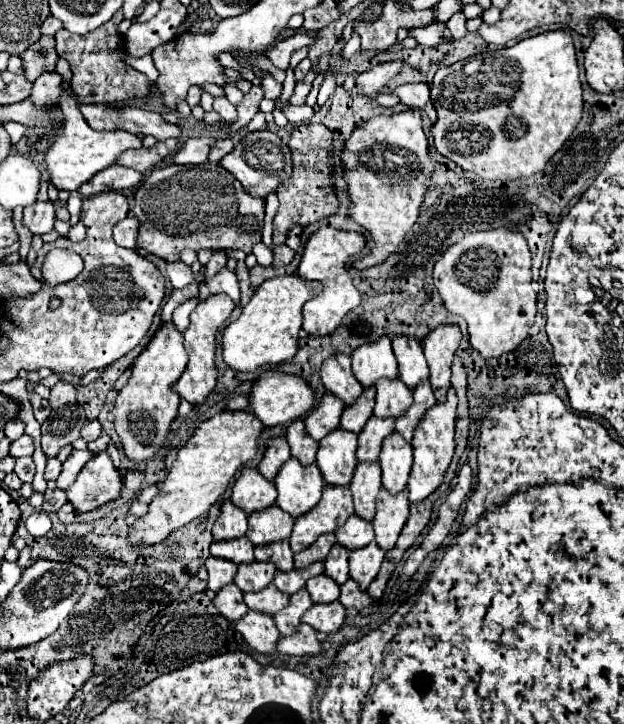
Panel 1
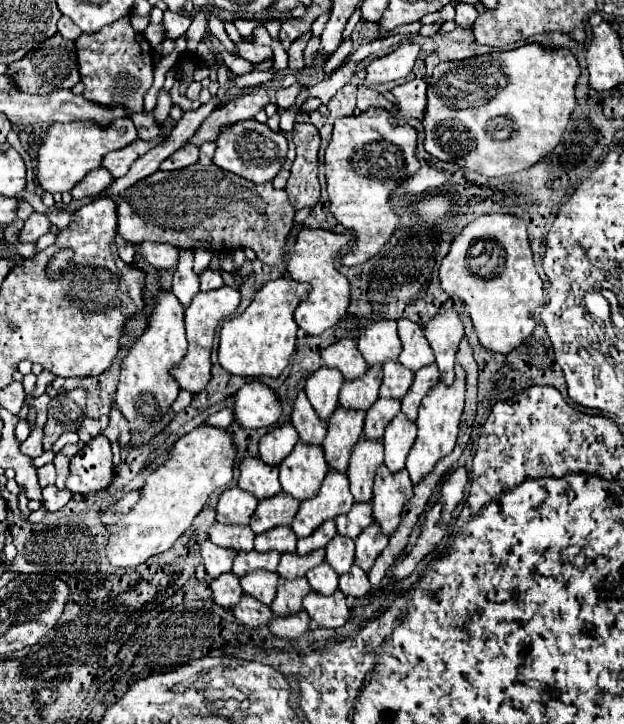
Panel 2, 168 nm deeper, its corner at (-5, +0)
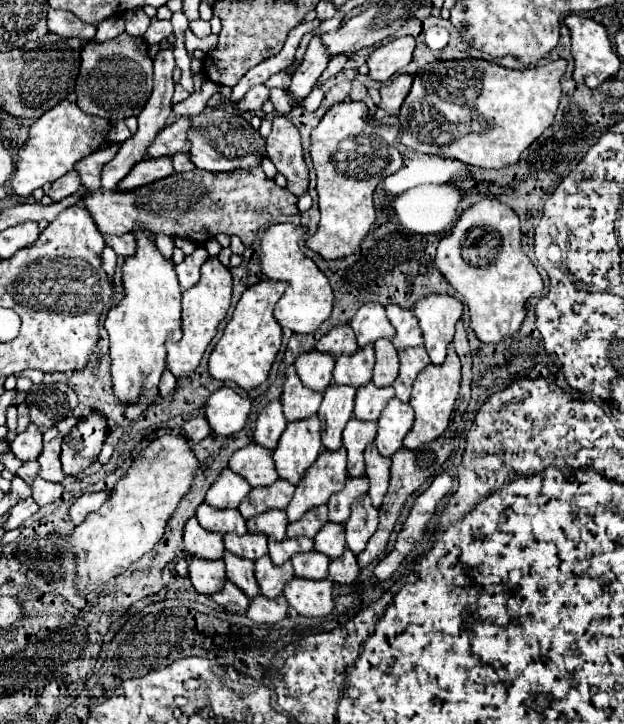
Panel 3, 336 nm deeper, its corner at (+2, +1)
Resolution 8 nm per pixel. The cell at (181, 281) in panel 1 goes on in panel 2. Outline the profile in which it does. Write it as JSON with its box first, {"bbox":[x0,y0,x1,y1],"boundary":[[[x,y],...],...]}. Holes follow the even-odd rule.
{"bbox":[137,243,179,269],"boundary":[[[143,243],[137,245],[137,251],[143,253],[145,261],[157,269],[171,269],[179,261],[179,249],[167,243]]]}

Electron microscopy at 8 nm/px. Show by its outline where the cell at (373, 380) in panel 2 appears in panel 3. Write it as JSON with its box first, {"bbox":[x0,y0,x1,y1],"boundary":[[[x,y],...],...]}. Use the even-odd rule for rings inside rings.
{"bbox":[334,346,374,386],"boundary":[[[362,346],[356,350],[356,354],[350,356],[338,356],[334,366],[334,382],[336,384],[350,384],[350,386],[362,386],[372,378],[372,366],[374,366],[374,346]]]}

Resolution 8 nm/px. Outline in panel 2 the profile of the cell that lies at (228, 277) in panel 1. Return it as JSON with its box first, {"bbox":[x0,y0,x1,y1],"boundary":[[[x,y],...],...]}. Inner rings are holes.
{"bbox":[201,271,225,291],"boundary":[[[205,271],[201,277],[201,291],[213,291],[213,289],[219,289],[225,285],[221,273],[217,271]]]}

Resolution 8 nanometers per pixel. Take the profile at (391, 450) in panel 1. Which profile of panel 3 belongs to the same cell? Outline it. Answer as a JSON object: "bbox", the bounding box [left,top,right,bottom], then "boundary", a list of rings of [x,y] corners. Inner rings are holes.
{"bbox":[376,396,414,456],"boundary":[[[396,396],[388,402],[384,412],[378,418],[378,436],[376,446],[380,454],[392,456],[400,446],[404,436],[414,424],[414,410],[410,404],[400,402]]]}

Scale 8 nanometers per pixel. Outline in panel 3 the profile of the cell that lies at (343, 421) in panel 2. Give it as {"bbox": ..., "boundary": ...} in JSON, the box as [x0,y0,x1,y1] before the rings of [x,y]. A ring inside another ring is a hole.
{"bbox":[320,384,354,450],"boundary":[[[330,384],[324,390],[324,400],[320,404],[320,420],[322,420],[322,444],[328,450],[338,450],[342,444],[342,430],[346,422],[352,418],[354,410],[354,386]]]}

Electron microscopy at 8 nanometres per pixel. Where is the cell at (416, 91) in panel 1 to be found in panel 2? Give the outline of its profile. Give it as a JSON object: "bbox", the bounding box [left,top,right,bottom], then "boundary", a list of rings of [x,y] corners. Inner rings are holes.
{"bbox":[391,79,427,119],"boundary":[[[413,79],[409,83],[403,83],[395,87],[391,93],[397,97],[397,107],[401,119],[423,119],[425,107],[427,107],[427,83],[423,79]]]}

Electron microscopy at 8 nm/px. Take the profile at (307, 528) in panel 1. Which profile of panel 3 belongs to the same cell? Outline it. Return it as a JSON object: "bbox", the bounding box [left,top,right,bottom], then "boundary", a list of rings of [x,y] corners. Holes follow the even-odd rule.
{"bbox":[286,448,346,522],"boundary":[[[346,448],[338,450],[322,450],[320,458],[312,466],[308,466],[304,478],[298,482],[292,502],[286,508],[288,520],[296,522],[306,510],[312,506],[326,504],[328,498],[340,490],[346,482]]]}

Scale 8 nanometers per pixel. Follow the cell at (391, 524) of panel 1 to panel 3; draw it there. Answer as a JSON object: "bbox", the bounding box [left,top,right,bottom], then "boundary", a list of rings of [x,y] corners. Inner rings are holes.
{"bbox":[366,444,390,508],"boundary":[[[368,444],[366,448],[366,476],[370,478],[368,496],[372,498],[372,504],[380,508],[380,502],[388,490],[390,458],[380,456],[380,452],[376,450],[376,444]]]}

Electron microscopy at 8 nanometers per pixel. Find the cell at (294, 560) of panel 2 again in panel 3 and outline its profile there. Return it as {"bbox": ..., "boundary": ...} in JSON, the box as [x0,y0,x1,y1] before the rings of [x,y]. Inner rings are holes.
{"bbox":[268,538,300,566],"boundary":[[[268,538],[268,554],[276,566],[288,562],[292,558],[292,554],[296,554],[296,552],[300,552],[296,538],[284,538],[284,540]]]}

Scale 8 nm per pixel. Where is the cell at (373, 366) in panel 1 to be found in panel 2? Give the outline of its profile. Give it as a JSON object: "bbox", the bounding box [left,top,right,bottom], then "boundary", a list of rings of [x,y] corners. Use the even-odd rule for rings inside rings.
{"bbox":[357,321,401,367],"boundary":[[[377,321],[357,341],[357,349],[369,367],[383,365],[385,361],[397,361],[401,353],[401,343],[397,337],[395,321]]]}

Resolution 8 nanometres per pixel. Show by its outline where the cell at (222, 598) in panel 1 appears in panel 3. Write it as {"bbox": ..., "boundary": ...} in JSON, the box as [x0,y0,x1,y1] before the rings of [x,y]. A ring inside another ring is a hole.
{"bbox":[188,556,226,596],"boundary":[[[190,556],[188,558],[188,578],[200,594],[210,596],[216,590],[220,590],[220,584],[226,582],[224,562],[222,560],[204,560],[204,558]]]}

